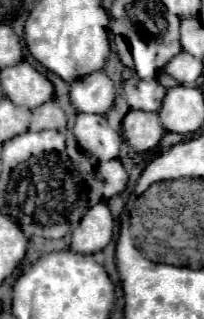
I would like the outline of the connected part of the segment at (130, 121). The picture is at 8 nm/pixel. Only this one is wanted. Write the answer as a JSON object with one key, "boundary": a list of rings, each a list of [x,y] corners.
{"boundary":[[[129,110],[123,118],[123,136],[137,152],[147,152],[159,144],[165,128],[161,126],[157,112]]]}

